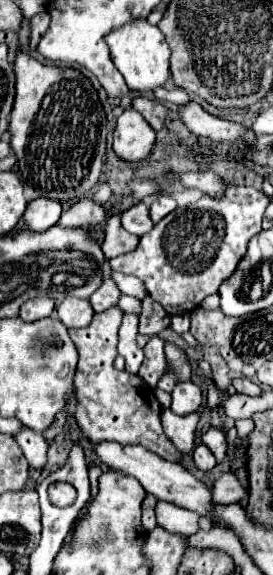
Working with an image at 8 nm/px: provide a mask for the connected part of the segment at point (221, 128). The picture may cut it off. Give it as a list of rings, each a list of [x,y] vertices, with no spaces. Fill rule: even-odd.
[[[195,100],[181,104],[179,118],[195,136],[203,136],[203,138],[209,138],[213,142],[239,140],[241,138],[245,142],[245,146],[249,146],[255,140],[255,134],[253,134],[251,128],[245,128],[241,124],[235,124],[235,122],[221,120],[221,118],[205,112]]]

